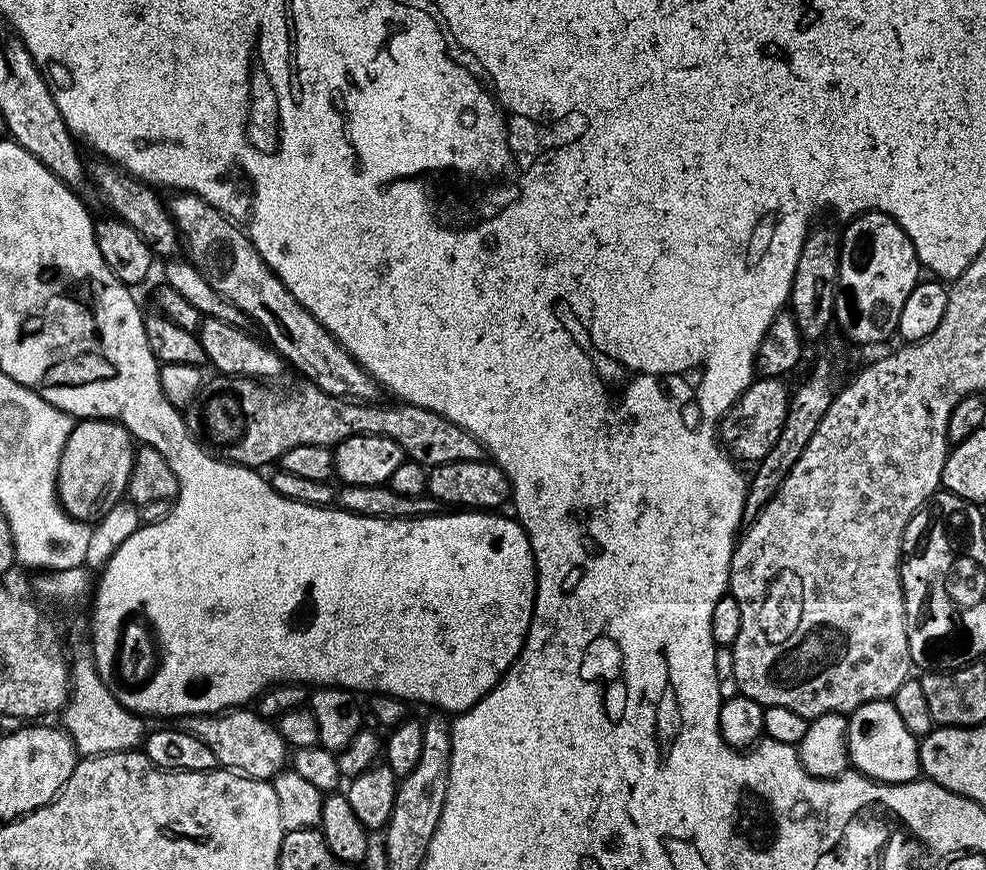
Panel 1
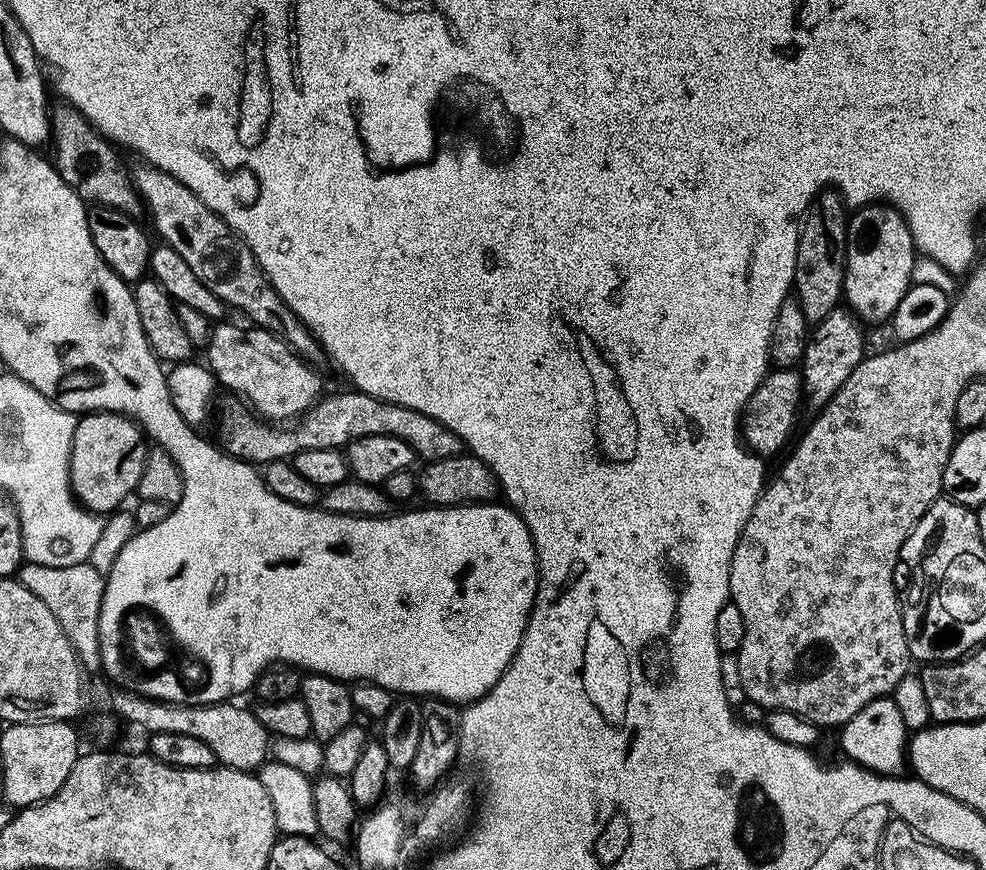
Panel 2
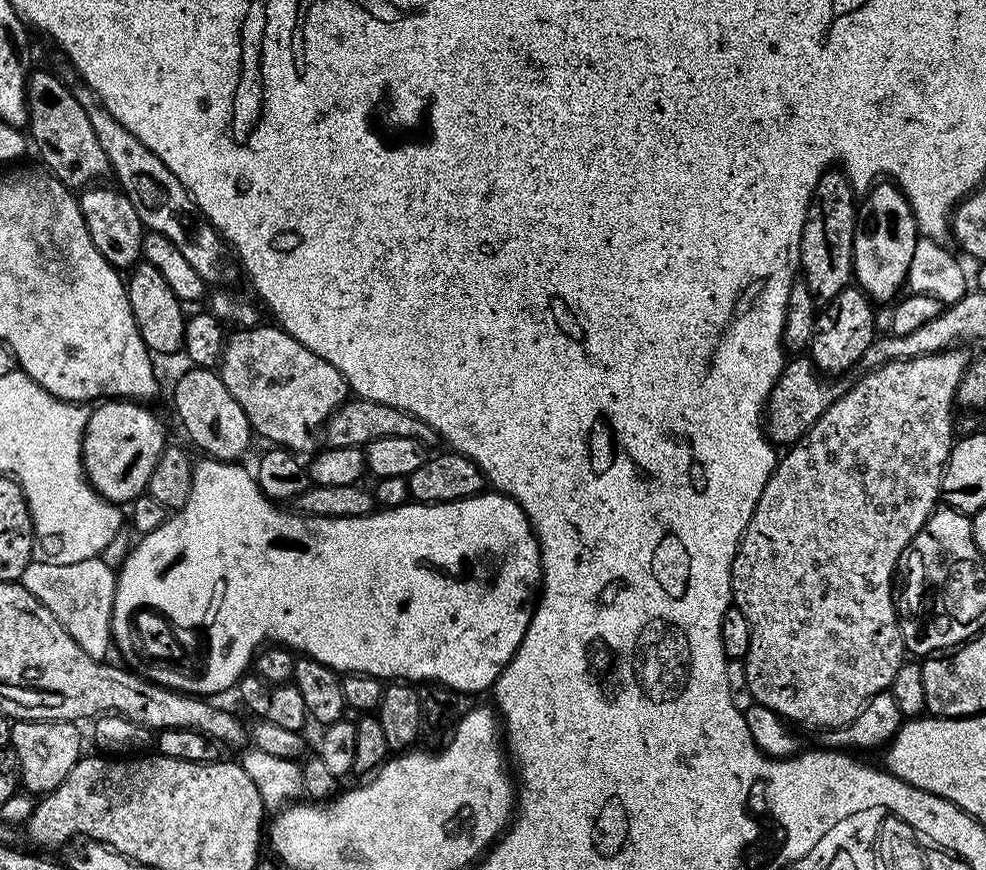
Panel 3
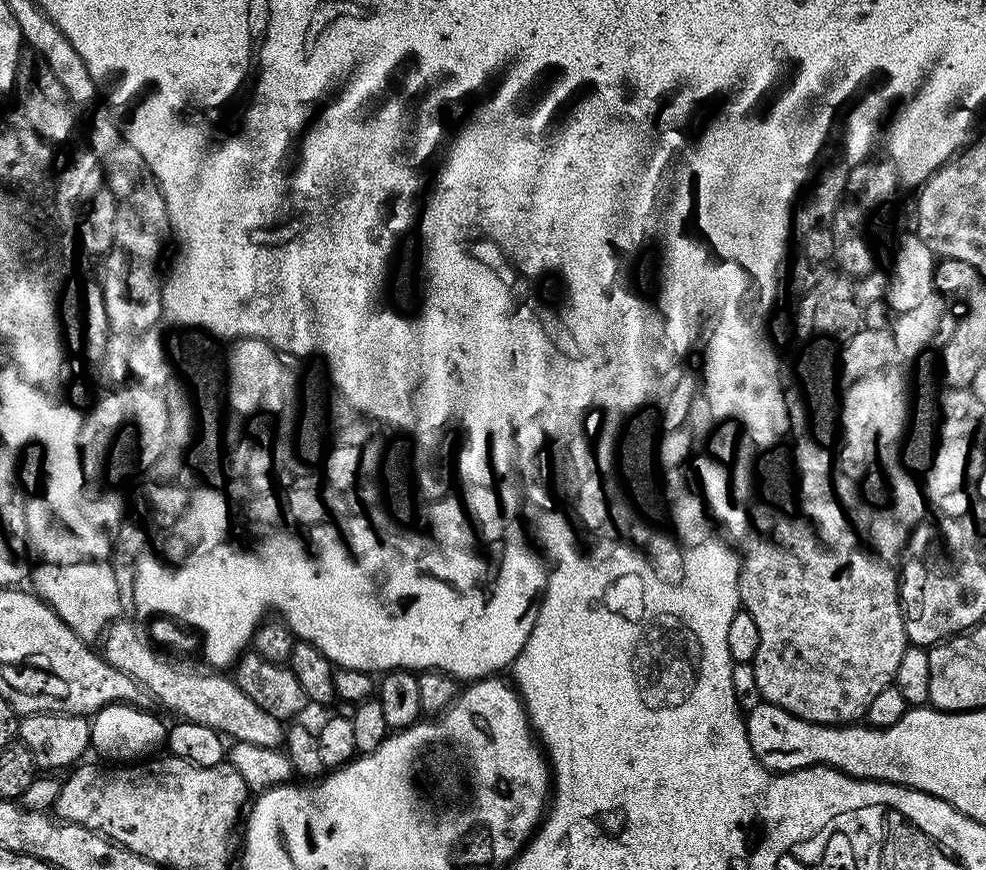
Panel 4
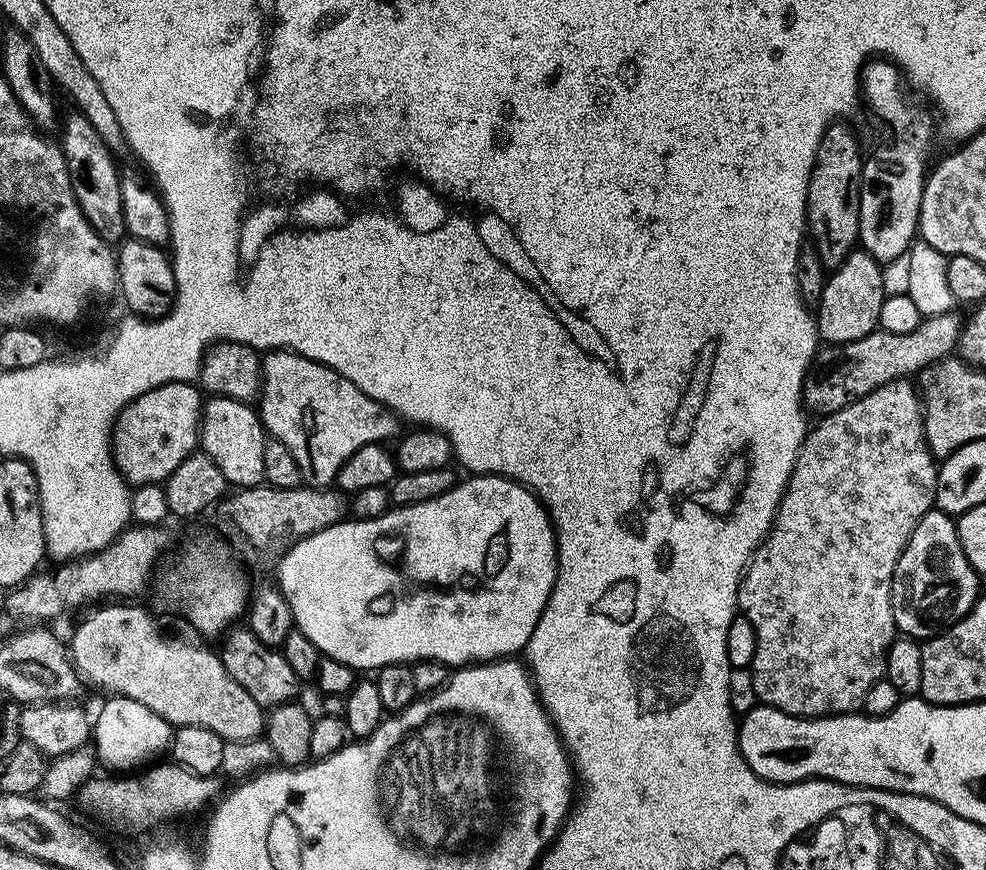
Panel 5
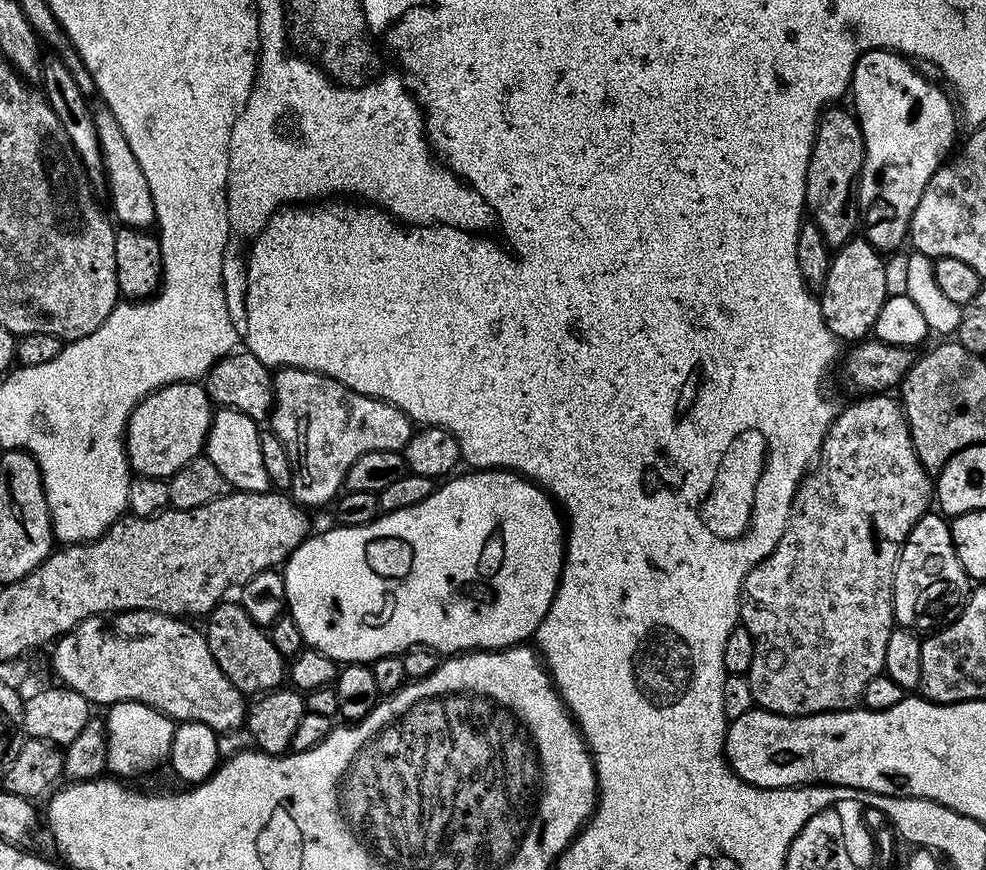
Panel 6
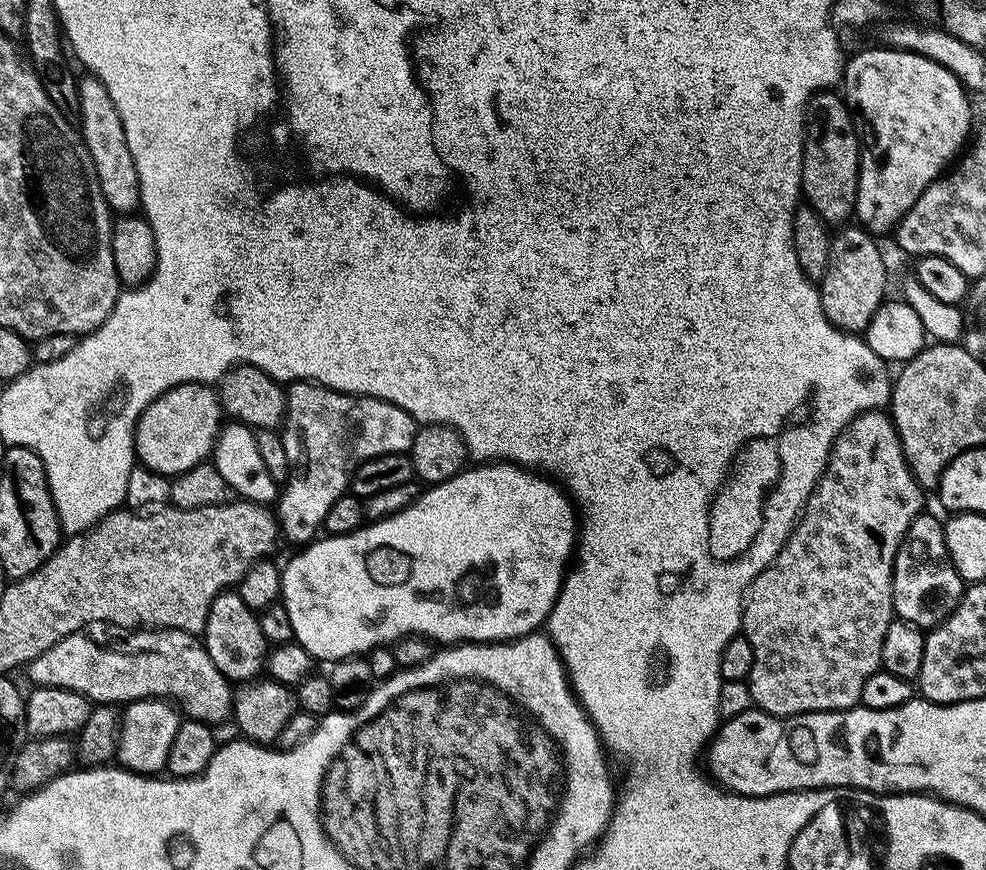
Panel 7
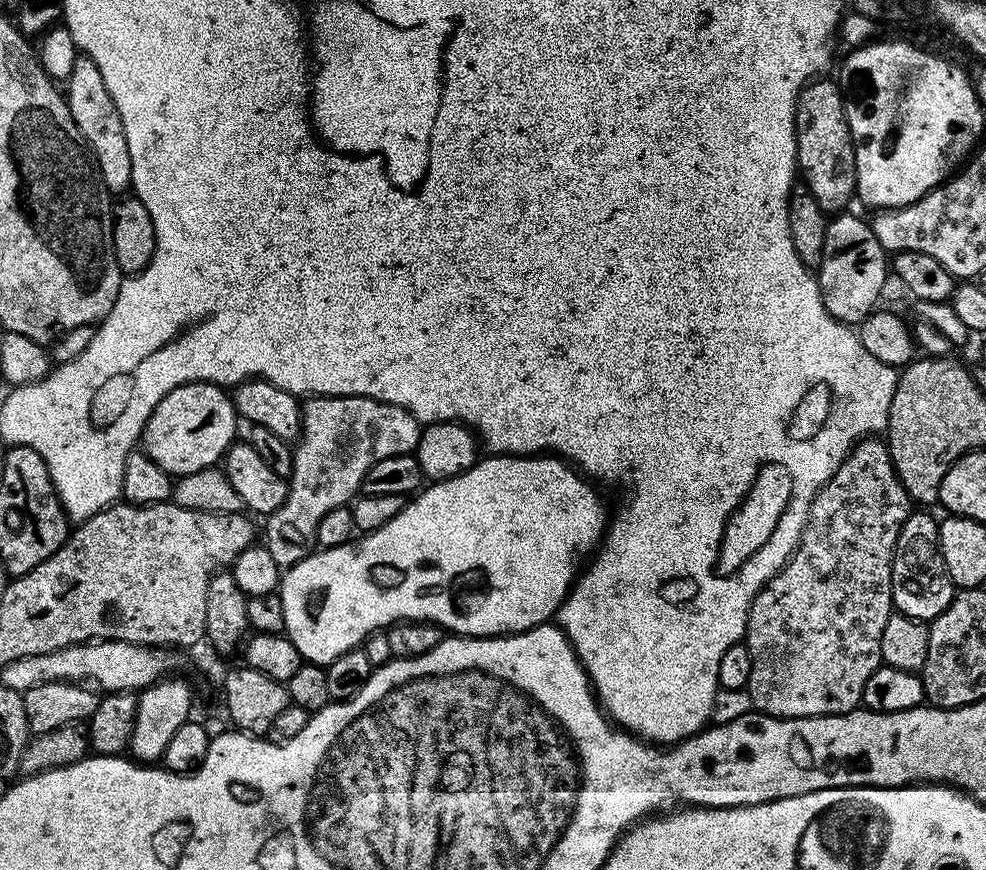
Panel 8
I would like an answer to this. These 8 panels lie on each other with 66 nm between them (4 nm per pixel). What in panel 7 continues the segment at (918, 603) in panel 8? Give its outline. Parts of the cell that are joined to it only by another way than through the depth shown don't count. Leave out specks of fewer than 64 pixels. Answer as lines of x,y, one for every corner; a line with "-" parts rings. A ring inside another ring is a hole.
921,514
906,530
892,567
892,610
899,619
921,630
931,630
958,606
966,581
950,563
941,517

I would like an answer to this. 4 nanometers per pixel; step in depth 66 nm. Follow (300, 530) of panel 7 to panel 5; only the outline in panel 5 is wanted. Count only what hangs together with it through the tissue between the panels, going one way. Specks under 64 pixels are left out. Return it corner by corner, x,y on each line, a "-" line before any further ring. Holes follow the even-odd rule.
272,350
262,360
262,391
258,397
258,415
269,437
294,454
300,467
301,481
310,488
327,488
335,481
338,470
356,451
367,444
388,442
396,432
398,417
385,404
370,399
354,382
337,374
333,368
319,364
297,352

